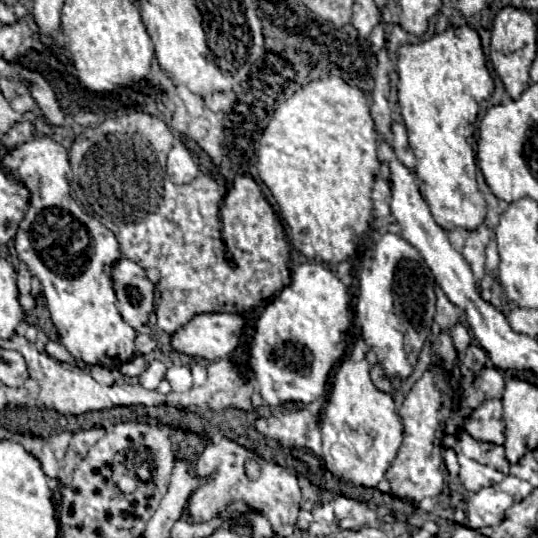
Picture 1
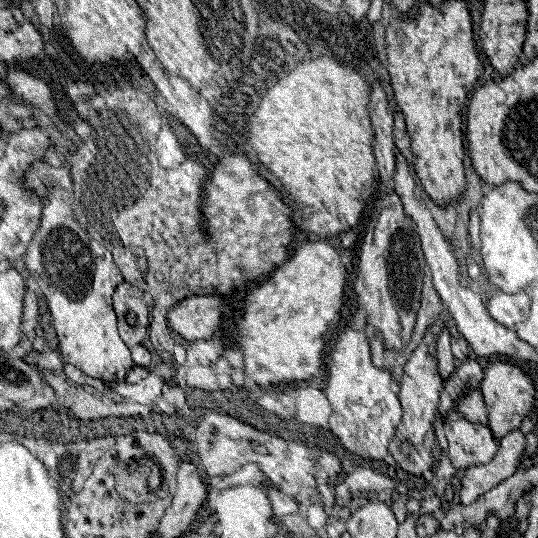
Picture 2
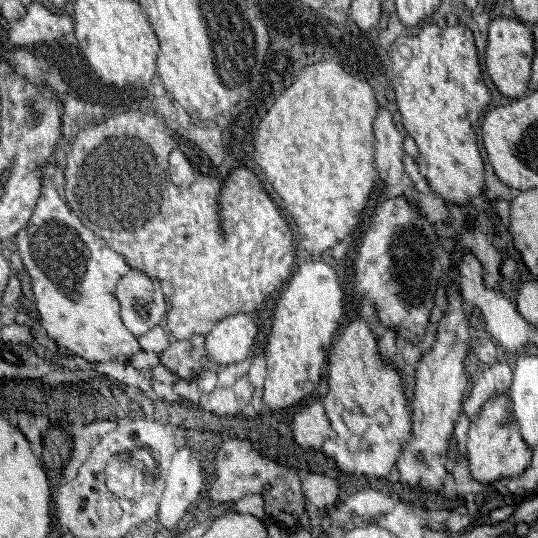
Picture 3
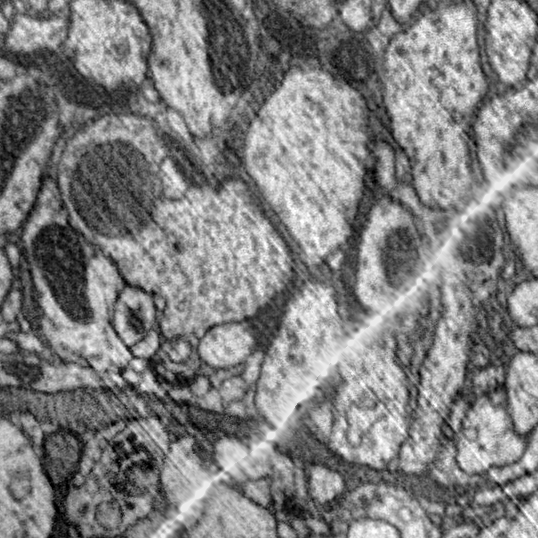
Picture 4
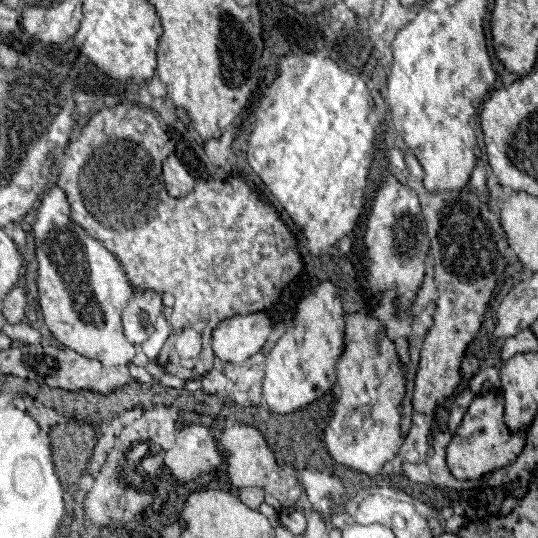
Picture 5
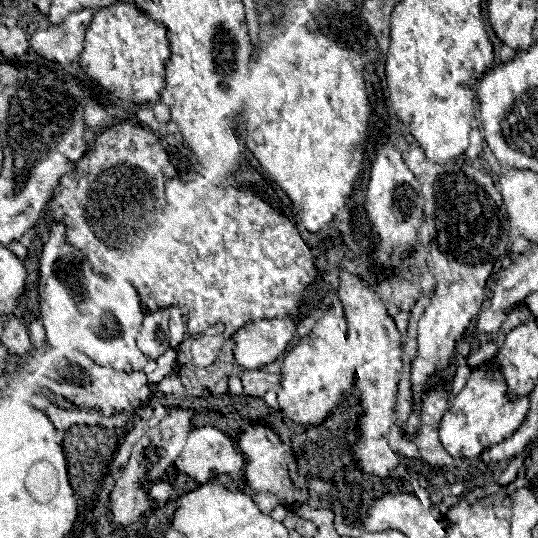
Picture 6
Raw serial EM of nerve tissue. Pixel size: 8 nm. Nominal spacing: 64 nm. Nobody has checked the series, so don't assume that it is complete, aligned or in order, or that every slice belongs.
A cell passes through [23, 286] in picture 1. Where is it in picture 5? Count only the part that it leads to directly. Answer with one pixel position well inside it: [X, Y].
[15, 303]

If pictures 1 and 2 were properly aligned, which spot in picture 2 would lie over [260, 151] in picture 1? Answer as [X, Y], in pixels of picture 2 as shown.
[254, 132]

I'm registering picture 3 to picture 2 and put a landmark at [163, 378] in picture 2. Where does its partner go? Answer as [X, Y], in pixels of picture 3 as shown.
[176, 368]

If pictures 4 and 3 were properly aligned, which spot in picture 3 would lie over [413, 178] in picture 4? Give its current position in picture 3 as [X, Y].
[424, 167]

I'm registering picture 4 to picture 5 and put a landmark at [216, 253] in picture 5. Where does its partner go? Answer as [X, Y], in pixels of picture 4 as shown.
[210, 260]

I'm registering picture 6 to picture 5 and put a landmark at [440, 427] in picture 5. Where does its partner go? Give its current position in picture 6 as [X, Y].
[437, 406]

